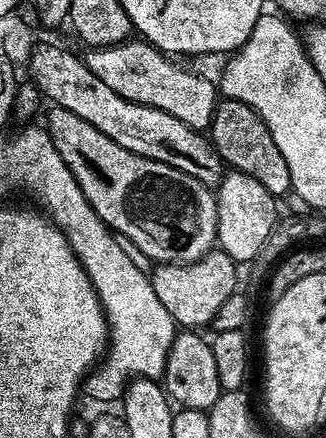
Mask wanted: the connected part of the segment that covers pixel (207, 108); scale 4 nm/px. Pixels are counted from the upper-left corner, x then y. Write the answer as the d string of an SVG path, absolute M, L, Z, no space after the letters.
M130 38L114 46L87 49L85 53L82 59L90 67L90 70L106 86L109 86L110 90L121 95L122 98L126 98L127 101L138 102L139 105L160 109L164 113L178 118L179 121L186 122L192 129L204 132L211 127L213 114L220 100L217 85L213 81L211 83L206 77L200 74L174 64L170 61L173 59L170 59L160 49L156 49L147 41L140 38Z

